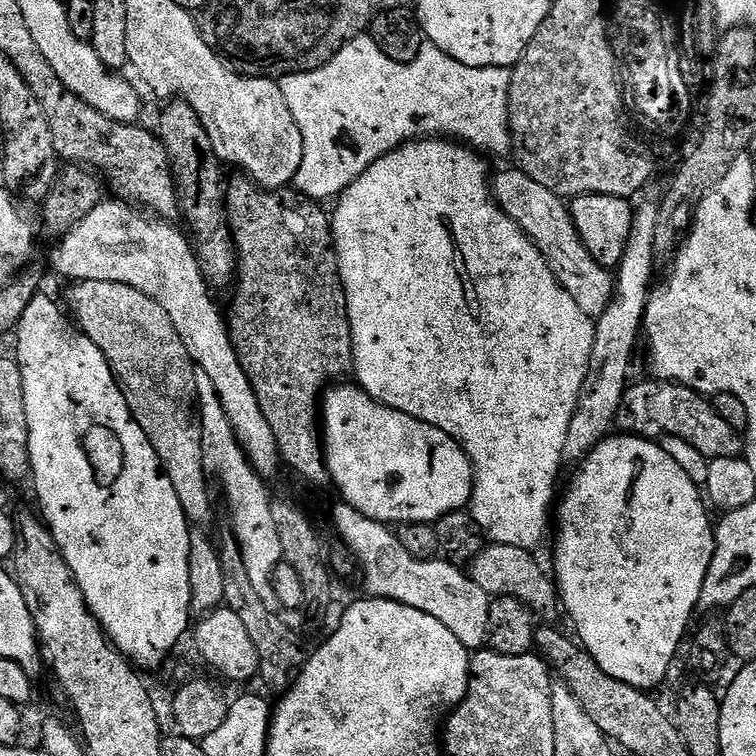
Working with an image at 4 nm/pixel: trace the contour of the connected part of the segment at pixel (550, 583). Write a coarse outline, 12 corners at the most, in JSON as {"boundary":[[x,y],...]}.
{"boundary":[[492,544],[470,566],[489,598],[537,618],[560,612],[553,577],[526,548]]}

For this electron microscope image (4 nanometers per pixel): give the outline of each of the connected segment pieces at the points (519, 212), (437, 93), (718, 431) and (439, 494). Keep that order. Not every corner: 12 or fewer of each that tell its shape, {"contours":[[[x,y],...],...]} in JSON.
{"contours":[[[525,172],[490,191],[582,314],[598,318],[614,276],[578,238],[569,205]],[[365,34],[279,77],[295,191],[339,197],[425,138],[507,153],[512,69]],[[670,380],[629,383],[615,427],[690,442],[707,460],[743,453],[711,399]],[[355,383],[322,397],[339,499],[385,526],[467,509],[472,463]]]}

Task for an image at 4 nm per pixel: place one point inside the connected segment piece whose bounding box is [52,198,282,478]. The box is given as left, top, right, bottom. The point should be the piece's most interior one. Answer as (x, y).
(115, 243)

